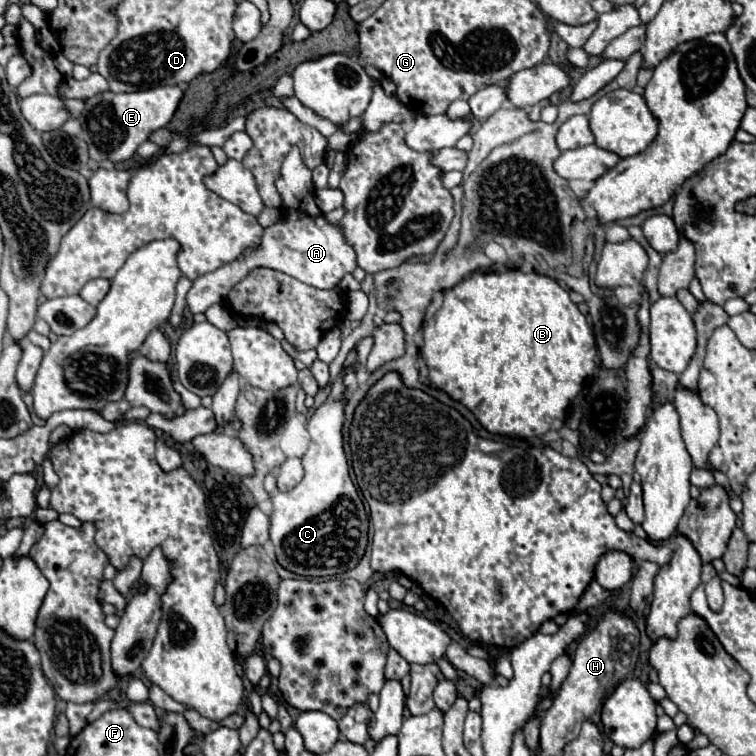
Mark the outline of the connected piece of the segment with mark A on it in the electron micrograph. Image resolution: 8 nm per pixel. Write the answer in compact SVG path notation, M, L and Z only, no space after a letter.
M293 147L289 155L285 157L281 165L281 175L277 177L275 187L283 201L281 203L283 217L271 227L265 227L261 243L257 247L247 247L237 259L193 281L193 287L187 293L187 307L191 309L191 313L205 313L211 305L221 303L231 291L231 287L235 287L241 279L245 279L249 271L257 267L283 271L317 289L339 287L343 275L357 269L357 253L347 243L343 229L339 225L329 223L315 203L315 187L311 179L311 169L301 159L301 153L297 147Z

